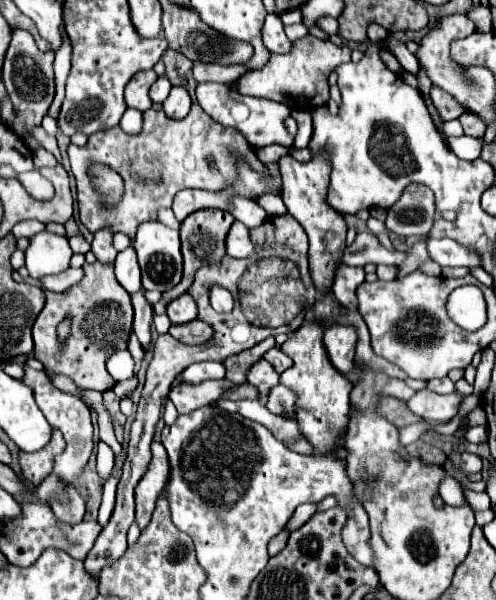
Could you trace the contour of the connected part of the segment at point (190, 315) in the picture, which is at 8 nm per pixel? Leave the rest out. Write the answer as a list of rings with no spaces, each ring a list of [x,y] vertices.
[[[183,294],[167,304],[167,316],[171,324],[187,324],[197,318],[197,306],[189,294]]]

